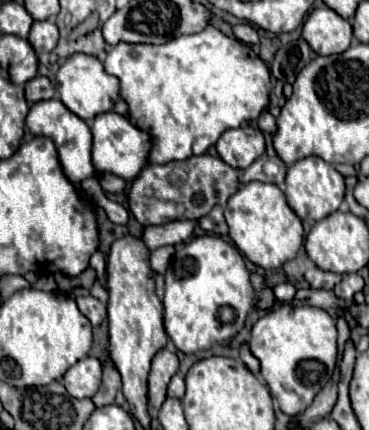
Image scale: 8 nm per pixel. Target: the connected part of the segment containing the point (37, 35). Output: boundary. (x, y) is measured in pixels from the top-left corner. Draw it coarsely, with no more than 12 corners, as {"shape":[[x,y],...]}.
{"shape":[[35,21],[29,43],[35,53],[53,51],[59,31],[53,21]]}

